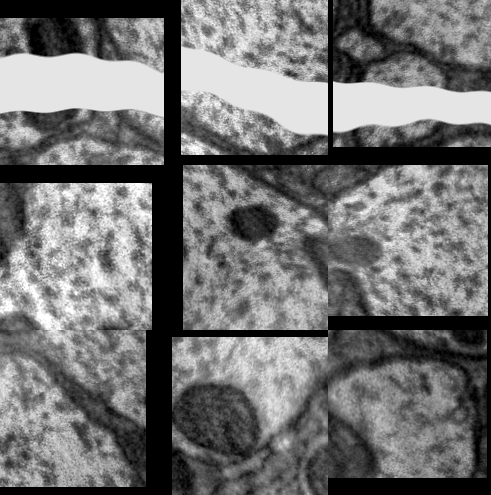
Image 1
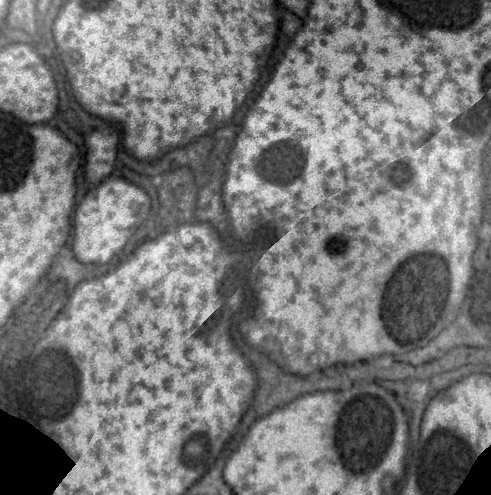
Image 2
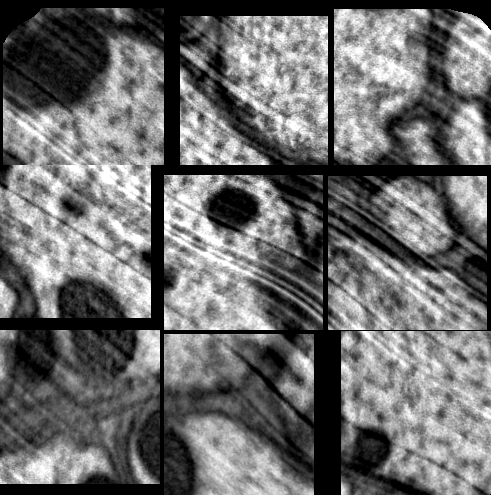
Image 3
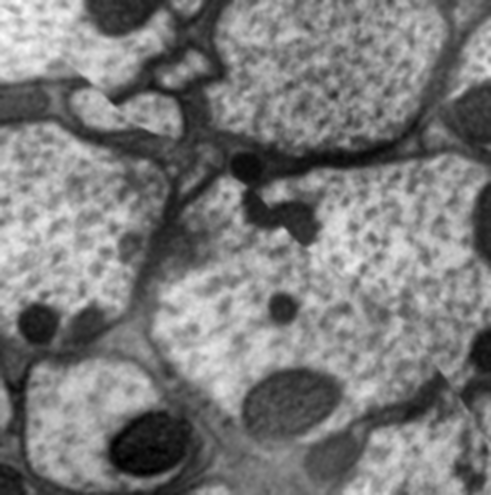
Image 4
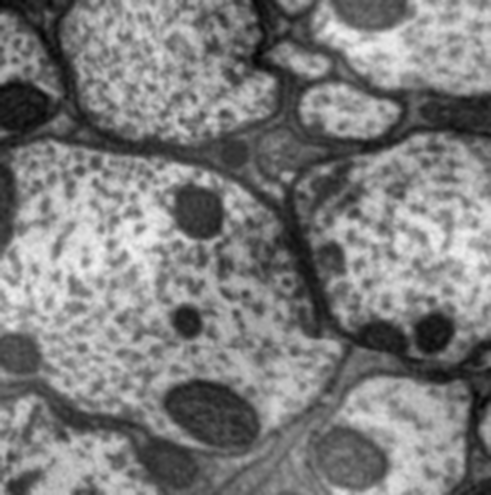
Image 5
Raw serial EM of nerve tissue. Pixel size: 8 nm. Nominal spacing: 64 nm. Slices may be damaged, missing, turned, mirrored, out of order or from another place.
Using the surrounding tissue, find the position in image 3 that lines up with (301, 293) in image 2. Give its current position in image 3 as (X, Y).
(209, 309)

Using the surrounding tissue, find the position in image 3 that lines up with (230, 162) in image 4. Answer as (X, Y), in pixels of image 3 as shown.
(315, 190)

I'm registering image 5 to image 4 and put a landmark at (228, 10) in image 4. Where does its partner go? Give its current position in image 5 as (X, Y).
(243, 2)

